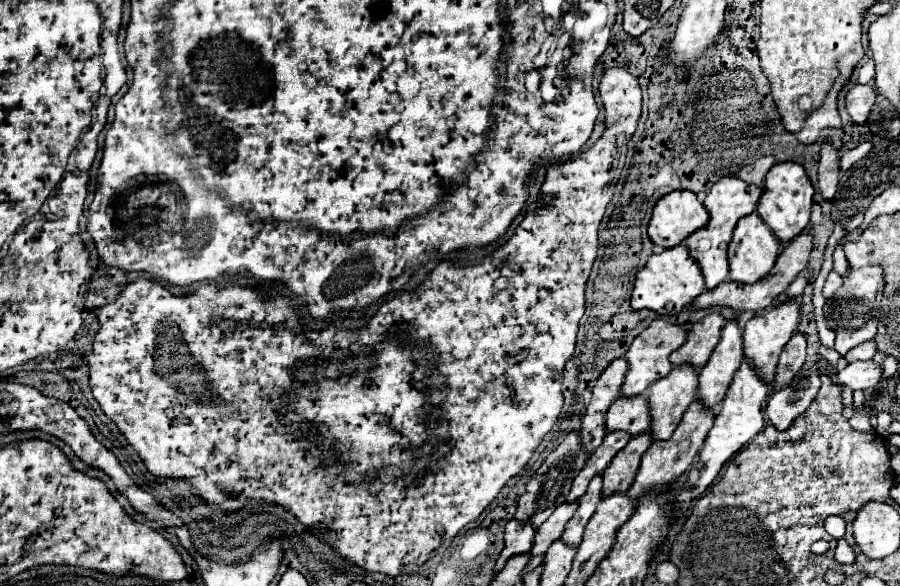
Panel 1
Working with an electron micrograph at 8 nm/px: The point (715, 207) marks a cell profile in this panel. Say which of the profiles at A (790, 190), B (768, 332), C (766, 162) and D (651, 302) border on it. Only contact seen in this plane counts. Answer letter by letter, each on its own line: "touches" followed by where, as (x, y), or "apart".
A: touches (759, 198)
B: apart
C: touches (747, 181)
D: touches (697, 264)

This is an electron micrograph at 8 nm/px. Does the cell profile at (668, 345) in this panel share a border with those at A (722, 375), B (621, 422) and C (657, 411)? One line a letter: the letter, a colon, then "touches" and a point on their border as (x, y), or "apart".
A: apart
B: touches (633, 395)
C: touches (658, 378)

